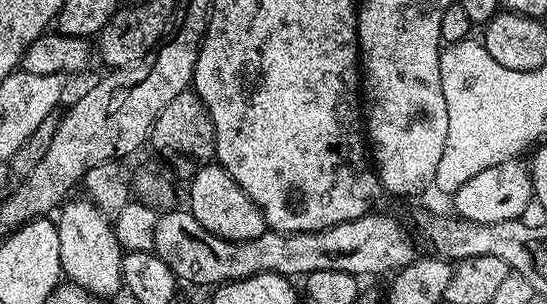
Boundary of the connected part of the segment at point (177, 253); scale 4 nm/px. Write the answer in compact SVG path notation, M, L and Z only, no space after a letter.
M187 210L161 211L156 218L154 251L170 266L177 281L219 286L262 272L276 272L289 278L307 278L314 270L346 270L357 278L395 273L417 259L417 241L392 216L369 214L313 232L266 230L258 238L227 240L210 234Z

